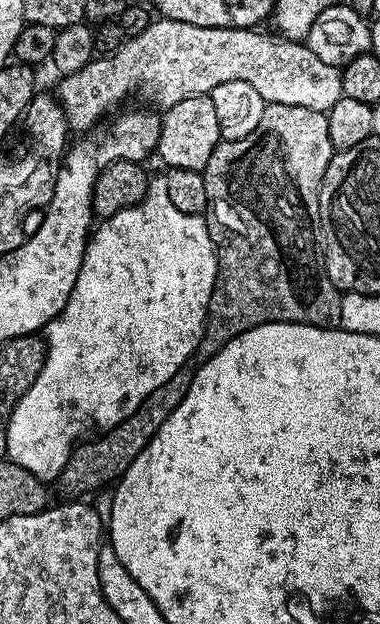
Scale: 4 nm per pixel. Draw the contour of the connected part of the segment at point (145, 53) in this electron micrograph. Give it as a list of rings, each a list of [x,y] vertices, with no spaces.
[[[160,16],[153,20],[138,36],[125,37],[112,54],[97,57],[78,72],[61,77],[58,101],[64,110],[67,123],[73,131],[88,130],[100,114],[107,110],[115,111],[120,101],[131,92],[132,86],[145,86],[156,94],[169,94],[169,99],[189,98],[192,94],[211,95],[218,84],[226,80],[246,80],[264,98],[265,103],[294,104],[298,108],[314,108],[327,112],[342,97],[341,67],[331,66],[314,52],[303,41],[290,42],[273,33],[259,34],[256,28],[235,30],[234,28],[202,28],[198,24],[182,24],[178,20]]]

